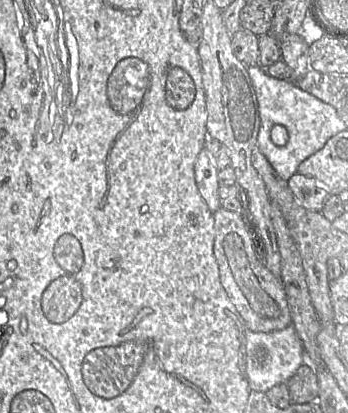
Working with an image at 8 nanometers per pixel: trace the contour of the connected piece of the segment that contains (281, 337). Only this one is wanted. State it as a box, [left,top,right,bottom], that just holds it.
[246,325,305,393]

